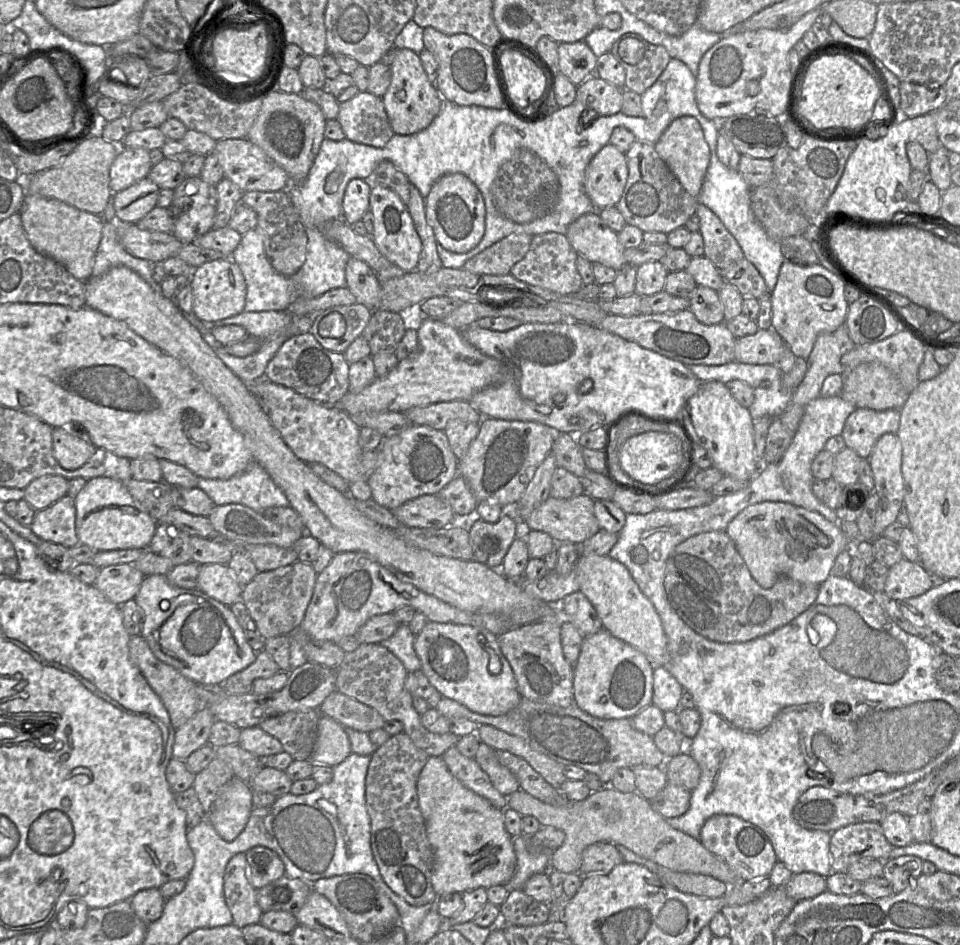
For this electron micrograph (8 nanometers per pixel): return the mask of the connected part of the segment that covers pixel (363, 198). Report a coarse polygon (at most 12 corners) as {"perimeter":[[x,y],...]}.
{"perimeter":[[352,179],[342,203],[342,219],[352,225],[370,208],[369,180]]}

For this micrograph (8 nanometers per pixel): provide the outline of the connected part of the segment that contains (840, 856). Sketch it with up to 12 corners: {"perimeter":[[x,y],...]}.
{"perimeter":[[880,823],[839,828],[830,838],[831,872],[858,859],[891,859]]}

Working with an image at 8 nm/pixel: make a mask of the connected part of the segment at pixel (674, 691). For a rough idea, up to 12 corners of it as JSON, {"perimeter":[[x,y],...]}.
{"perimeter":[[663,666],[654,667],[652,704],[678,711],[683,687]]}

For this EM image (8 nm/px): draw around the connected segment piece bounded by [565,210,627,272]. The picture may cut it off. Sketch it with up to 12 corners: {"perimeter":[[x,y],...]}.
{"perimeter":[[597,210],[565,235],[577,255],[617,272],[627,266],[618,233]]}

